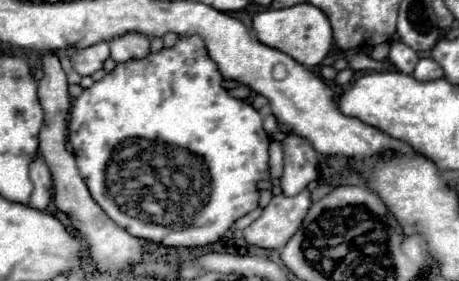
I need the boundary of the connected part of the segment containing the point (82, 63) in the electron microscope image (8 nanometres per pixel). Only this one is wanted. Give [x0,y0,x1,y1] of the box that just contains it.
[72,42,110,76]

